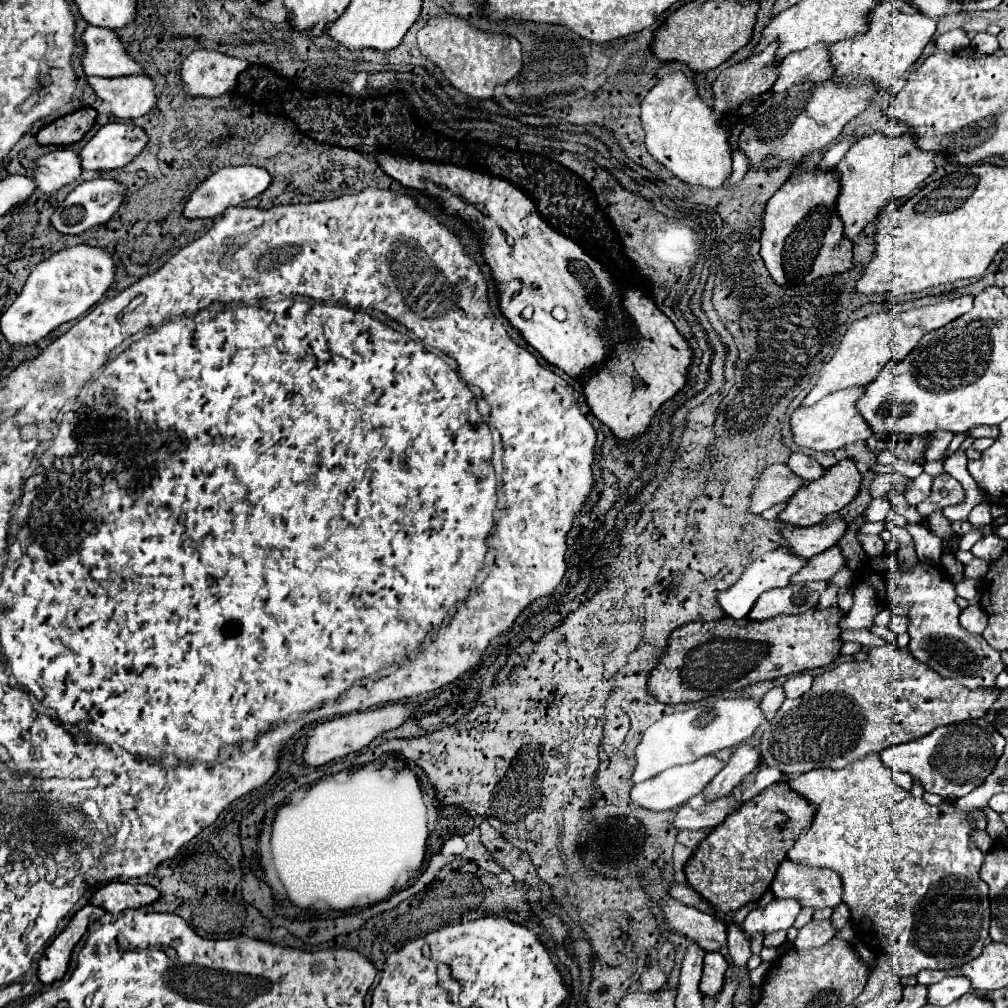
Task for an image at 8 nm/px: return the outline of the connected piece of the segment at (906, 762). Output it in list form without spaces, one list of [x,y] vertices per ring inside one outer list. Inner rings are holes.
[[[980,718],[936,728],[932,734],[926,734],[916,742],[892,746],[882,752],[882,760],[892,772],[902,770],[912,774],[914,780],[922,782],[926,792],[940,794],[944,800],[956,800],[970,794],[976,786],[984,782],[988,774],[992,774],[1000,754],[1004,752],[1004,746],[1004,736],[1000,736],[1000,732],[990,726],[986,718]]]

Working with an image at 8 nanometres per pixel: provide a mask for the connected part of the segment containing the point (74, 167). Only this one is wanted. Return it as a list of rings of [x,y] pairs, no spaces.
[[[56,150],[38,160],[34,180],[40,192],[52,194],[78,180],[80,174],[82,174],[80,154],[72,150]]]

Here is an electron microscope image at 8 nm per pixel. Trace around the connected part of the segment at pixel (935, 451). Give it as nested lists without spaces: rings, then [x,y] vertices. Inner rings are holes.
[[[938,430],[938,432],[932,432],[930,436],[932,436],[934,440],[932,440],[932,444],[928,446],[928,450],[926,450],[926,460],[940,460],[940,458],[944,460],[944,458],[948,458],[946,450],[954,437],[954,433]]]

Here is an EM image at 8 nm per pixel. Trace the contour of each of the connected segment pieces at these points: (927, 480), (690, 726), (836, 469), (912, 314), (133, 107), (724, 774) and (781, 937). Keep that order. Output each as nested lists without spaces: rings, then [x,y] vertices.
[[[922,472],[922,474],[914,480],[914,484],[910,486],[910,490],[906,492],[906,500],[908,500],[912,506],[920,504],[920,500],[928,498],[930,486],[932,486],[932,476],[928,476],[928,474]]]
[[[746,696],[736,698],[718,698],[718,700],[702,700],[698,706],[682,712],[668,714],[654,722],[642,736],[640,746],[636,748],[636,768],[632,774],[632,782],[642,782],[660,774],[666,768],[694,762],[704,754],[714,754],[724,748],[736,746],[748,740],[758,726],[764,722],[764,712],[760,702]]]
[[[840,460],[836,466],[828,468],[824,476],[820,476],[816,482],[810,482],[808,486],[804,486],[804,490],[798,490],[790,500],[788,500],[788,508],[778,516],[780,520],[788,522],[788,524],[796,524],[796,526],[812,526],[812,524],[820,524],[822,520],[826,520],[828,514],[840,512],[844,506],[848,506],[860,492],[860,484],[862,484],[862,474],[856,468],[854,460]]]
[[[962,294],[962,296],[956,296],[956,298],[946,300],[946,302],[906,310],[906,312],[900,314],[900,320],[906,326],[920,326],[920,328],[924,328],[928,332],[928,330],[942,328],[948,322],[952,322],[958,316],[972,310],[972,302],[974,302],[972,294]]]
[[[88,76],[90,86],[106,104],[110,104],[116,118],[142,118],[156,104],[154,82],[148,76],[120,76],[96,78]]]
[[[740,746],[726,766],[716,774],[716,778],[704,788],[704,802],[716,802],[724,796],[728,796],[742,780],[746,774],[750,774],[756,766],[760,764],[760,752],[752,746]]]
[[[777,931],[771,934],[768,934],[764,938],[763,945],[767,947],[776,947],[778,948],[787,940],[786,931]]]

